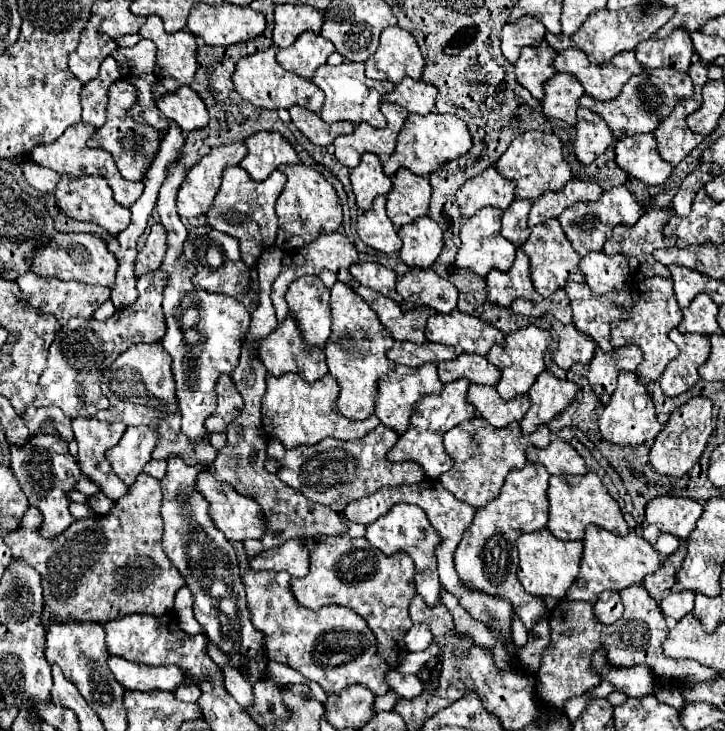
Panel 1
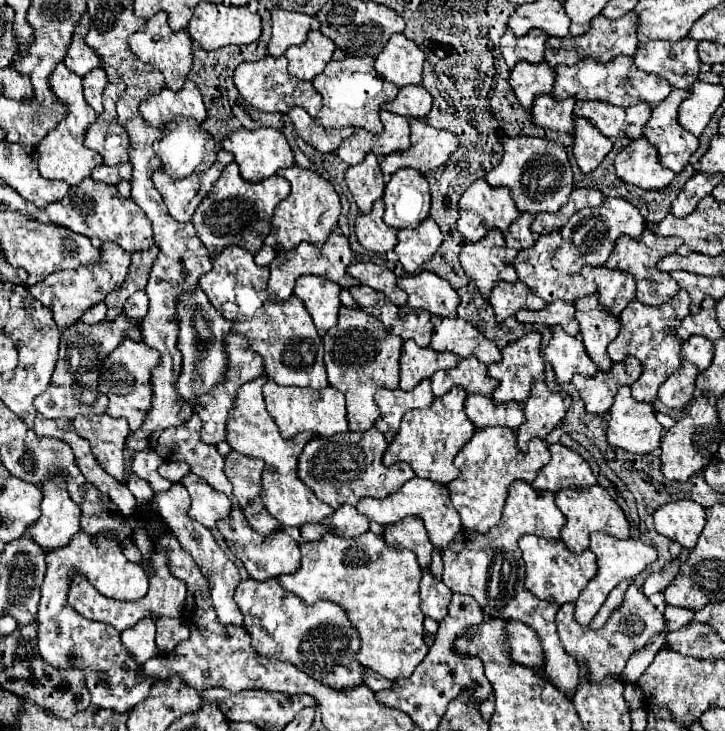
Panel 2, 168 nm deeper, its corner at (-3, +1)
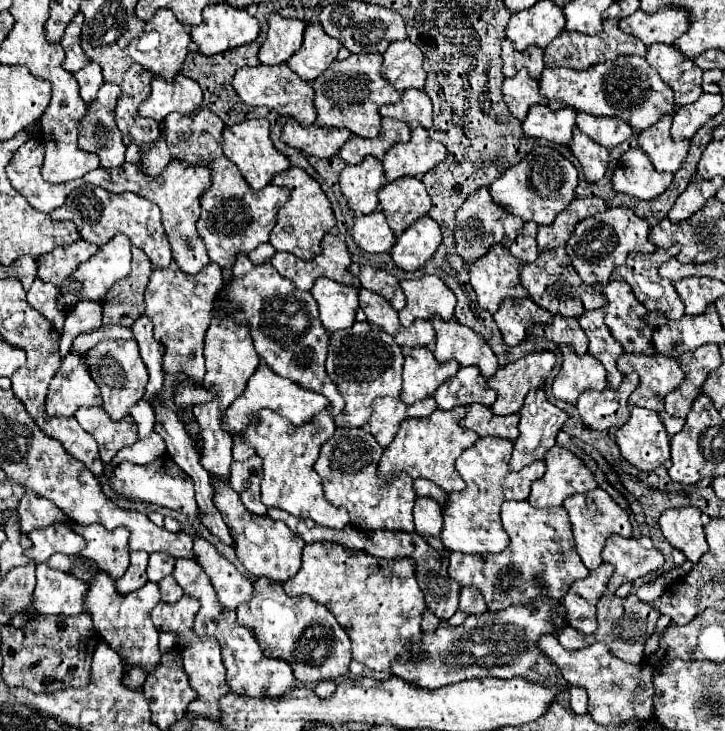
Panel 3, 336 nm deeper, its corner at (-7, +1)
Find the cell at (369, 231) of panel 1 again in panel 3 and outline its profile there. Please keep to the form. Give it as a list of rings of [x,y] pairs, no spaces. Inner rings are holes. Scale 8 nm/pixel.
[[[374,211],[370,215],[360,215],[354,219],[352,237],[356,245],[368,253],[386,253],[394,247],[396,235],[384,219],[384,211]]]

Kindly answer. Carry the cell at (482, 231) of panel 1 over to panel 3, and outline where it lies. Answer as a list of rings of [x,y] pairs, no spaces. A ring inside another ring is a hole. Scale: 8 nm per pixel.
[[[500,243],[492,245],[486,255],[468,265],[470,285],[478,297],[480,307],[490,313],[498,311],[506,297],[526,297],[528,291],[518,279],[520,259],[510,255]]]

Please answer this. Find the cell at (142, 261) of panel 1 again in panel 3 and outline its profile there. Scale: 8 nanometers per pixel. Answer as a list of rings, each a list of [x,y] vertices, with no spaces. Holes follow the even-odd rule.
[[[132,247],[132,255],[130,275],[114,283],[102,301],[104,325],[132,327],[134,319],[144,313],[144,289],[152,275],[152,265],[148,255],[138,247]]]

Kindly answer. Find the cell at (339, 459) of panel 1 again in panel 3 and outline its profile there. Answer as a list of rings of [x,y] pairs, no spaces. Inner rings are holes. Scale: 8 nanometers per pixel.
[[[338,427],[332,439],[328,439],[320,447],[320,457],[314,463],[314,471],[320,475],[324,485],[324,497],[334,507],[346,507],[350,513],[350,523],[356,529],[376,531],[406,531],[414,529],[412,525],[412,507],[414,507],[414,491],[412,477],[408,473],[398,473],[394,479],[384,481],[378,473],[378,461],[382,457],[382,447],[376,437],[366,429],[354,427]]]

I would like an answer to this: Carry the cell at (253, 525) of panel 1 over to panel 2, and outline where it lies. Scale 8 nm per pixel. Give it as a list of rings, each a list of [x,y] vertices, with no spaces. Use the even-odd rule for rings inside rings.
[[[188,473],[182,479],[182,485],[190,493],[192,505],[188,509],[188,515],[202,523],[206,529],[214,529],[216,521],[228,519],[230,515],[230,499],[224,493],[218,493],[210,489],[200,477]]]

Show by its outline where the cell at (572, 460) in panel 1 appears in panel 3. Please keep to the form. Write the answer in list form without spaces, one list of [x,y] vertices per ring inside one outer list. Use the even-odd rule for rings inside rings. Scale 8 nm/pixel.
[[[554,445],[546,457],[546,473],[532,483],[528,503],[532,507],[562,505],[574,493],[586,493],[598,487],[594,473],[568,449]]]

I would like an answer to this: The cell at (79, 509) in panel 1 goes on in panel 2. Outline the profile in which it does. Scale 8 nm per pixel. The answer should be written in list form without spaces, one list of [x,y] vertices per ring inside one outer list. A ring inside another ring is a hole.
[[[80,531],[74,535],[68,547],[52,549],[46,555],[46,577],[42,583],[42,597],[38,607],[38,649],[46,663],[54,667],[72,667],[78,665],[86,673],[86,685],[96,707],[106,707],[114,711],[128,711],[138,705],[150,693],[150,679],[138,679],[140,663],[130,659],[130,653],[122,647],[120,631],[106,623],[88,621],[78,615],[68,605],[68,587],[70,577],[84,575],[104,597],[116,597],[122,601],[138,601],[148,591],[148,577],[142,567],[130,563],[122,547],[104,535],[88,535]],[[70,653],[74,659],[70,659]]]

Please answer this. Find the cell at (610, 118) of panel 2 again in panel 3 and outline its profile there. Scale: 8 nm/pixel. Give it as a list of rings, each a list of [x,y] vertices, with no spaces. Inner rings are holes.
[[[578,111],[576,125],[582,133],[590,135],[596,143],[608,149],[620,145],[632,135],[632,127],[624,119],[616,119],[616,117],[594,117]]]

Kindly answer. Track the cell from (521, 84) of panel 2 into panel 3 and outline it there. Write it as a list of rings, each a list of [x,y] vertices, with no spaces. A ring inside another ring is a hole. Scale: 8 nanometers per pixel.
[[[526,69],[518,71],[514,77],[504,79],[502,91],[504,91],[504,101],[510,109],[510,113],[514,117],[518,117],[520,121],[526,119],[528,109],[532,105],[536,105],[536,103],[546,105],[548,103],[546,97],[540,95],[540,91],[538,91],[538,81],[534,77],[530,77]]]

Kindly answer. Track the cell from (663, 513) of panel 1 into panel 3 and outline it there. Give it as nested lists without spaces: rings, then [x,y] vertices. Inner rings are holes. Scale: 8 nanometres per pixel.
[[[694,507],[682,509],[666,509],[658,519],[662,535],[680,549],[692,563],[708,551],[708,543],[704,539],[704,519],[702,511]]]

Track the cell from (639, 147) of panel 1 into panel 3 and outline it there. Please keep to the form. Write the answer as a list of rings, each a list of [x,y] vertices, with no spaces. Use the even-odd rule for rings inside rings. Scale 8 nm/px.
[[[638,147],[624,153],[612,177],[614,191],[634,195],[646,201],[664,193],[670,183],[672,183],[672,175],[656,171],[648,155]]]

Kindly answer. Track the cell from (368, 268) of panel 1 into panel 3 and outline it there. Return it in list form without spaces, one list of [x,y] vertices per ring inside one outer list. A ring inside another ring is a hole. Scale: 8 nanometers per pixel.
[[[356,263],[350,265],[350,271],[360,279],[364,289],[382,295],[386,301],[390,301],[396,307],[396,311],[404,309],[406,297],[396,277],[392,277],[382,269],[374,269],[370,265],[356,265]]]

